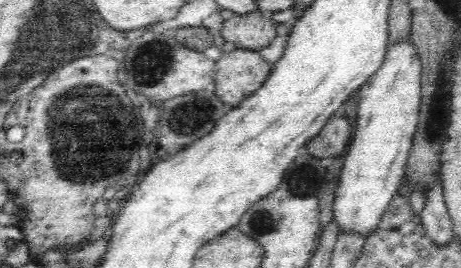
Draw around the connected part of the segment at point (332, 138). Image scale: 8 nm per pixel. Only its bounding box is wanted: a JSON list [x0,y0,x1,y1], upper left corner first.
[306,114,351,160]

